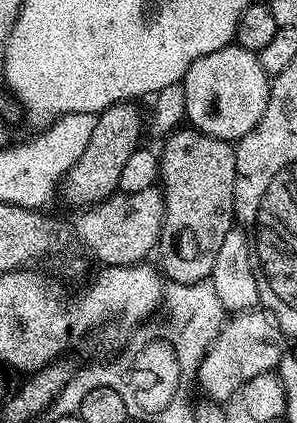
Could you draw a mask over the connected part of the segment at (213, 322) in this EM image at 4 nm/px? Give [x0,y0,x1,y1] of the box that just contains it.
[136,280,227,390]

